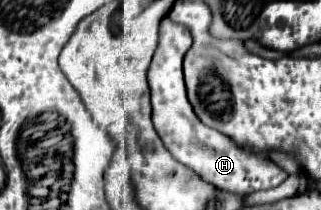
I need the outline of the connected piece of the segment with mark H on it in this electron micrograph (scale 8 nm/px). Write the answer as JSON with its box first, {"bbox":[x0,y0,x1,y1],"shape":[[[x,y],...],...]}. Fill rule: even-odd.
{"bbox":[149,18,289,194],"shape":[[[165,18],[161,22],[159,46],[155,50],[155,56],[149,68],[153,124],[163,144],[181,164],[187,164],[217,188],[227,188],[229,192],[241,192],[241,194],[277,188],[289,176],[283,168],[269,164],[269,160],[257,160],[255,156],[249,156],[245,150],[237,148],[229,138],[223,138],[221,132],[205,126],[195,116],[185,94],[183,68],[181,68],[183,56],[189,48],[191,48],[191,36],[185,30],[185,26],[173,24],[169,18]]]}

